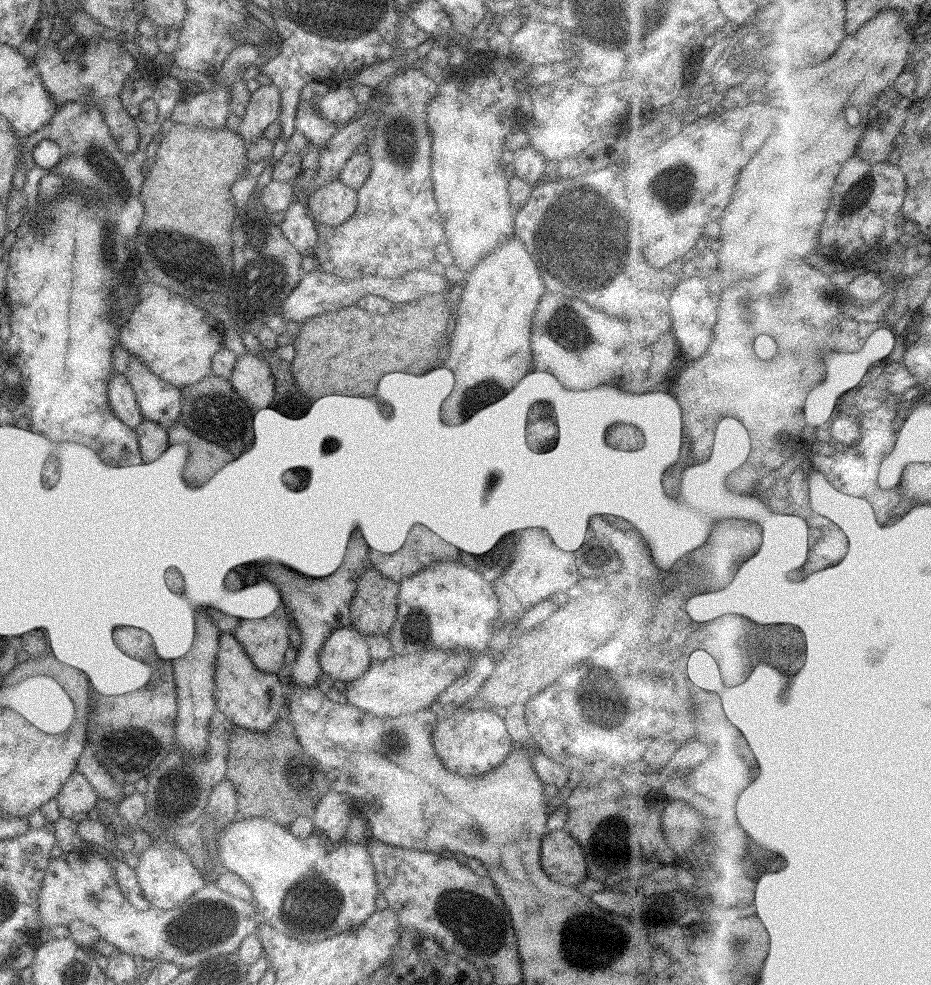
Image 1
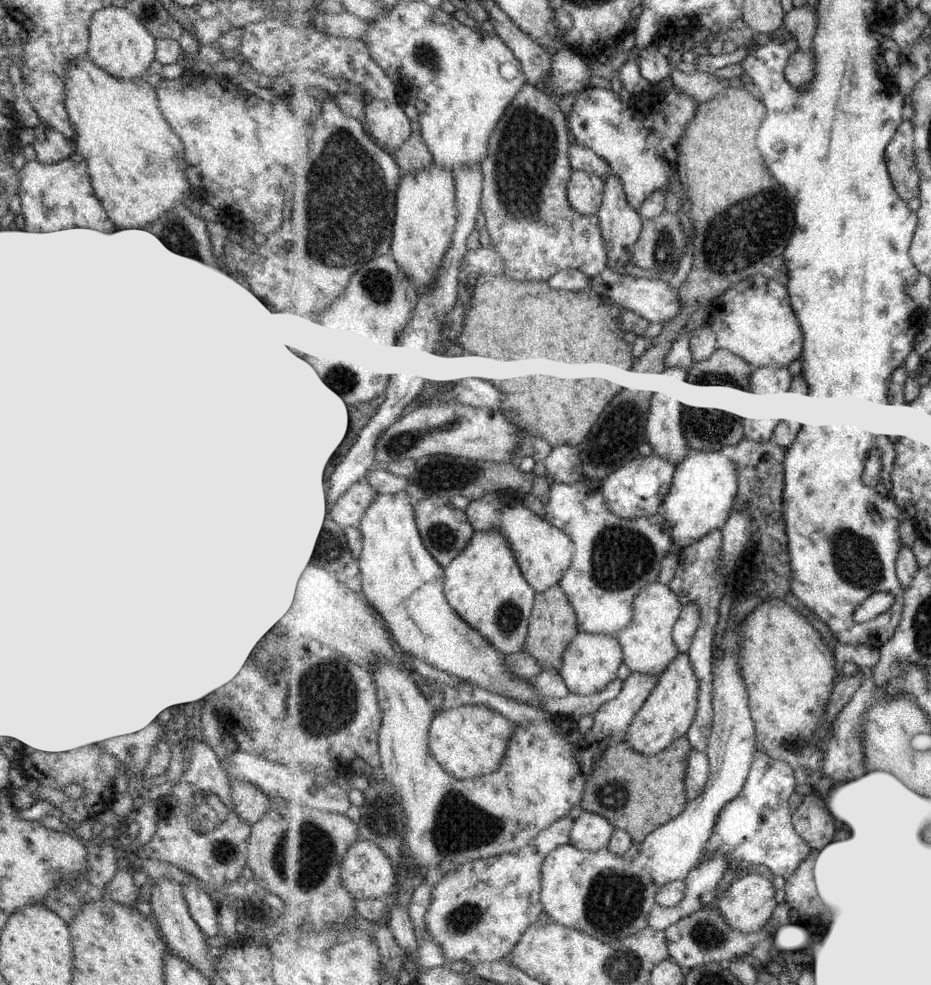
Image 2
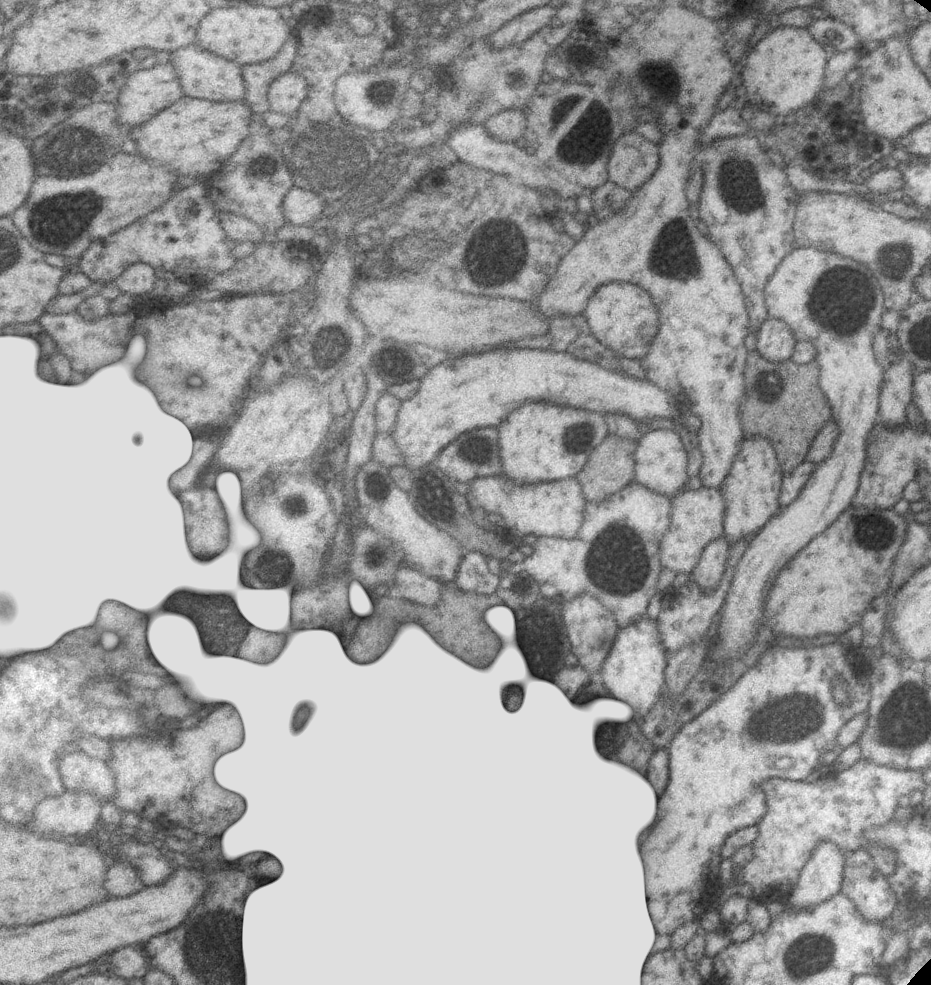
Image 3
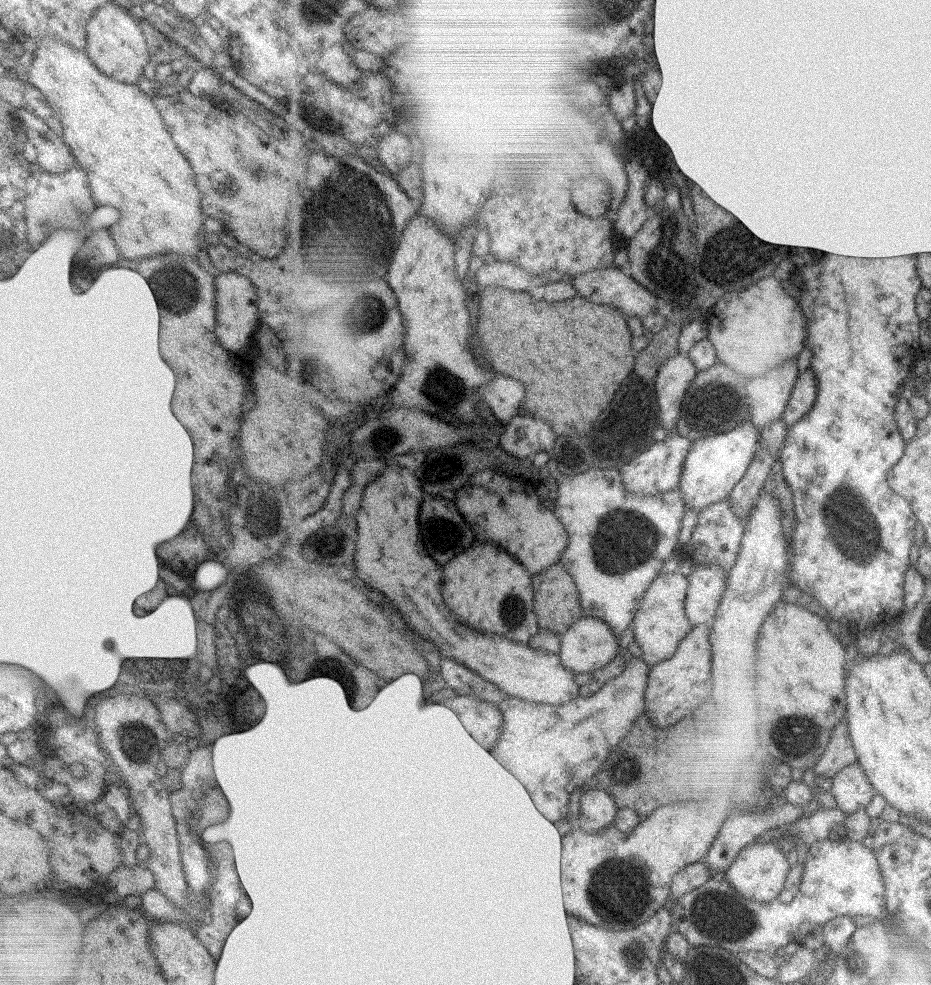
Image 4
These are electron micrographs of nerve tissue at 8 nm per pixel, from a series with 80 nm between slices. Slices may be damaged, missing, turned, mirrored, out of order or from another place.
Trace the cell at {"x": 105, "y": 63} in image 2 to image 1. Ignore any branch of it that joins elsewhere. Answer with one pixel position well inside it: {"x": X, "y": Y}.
{"x": 817, "y": 27}

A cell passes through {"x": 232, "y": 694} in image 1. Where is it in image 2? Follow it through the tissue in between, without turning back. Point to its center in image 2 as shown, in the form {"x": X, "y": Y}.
{"x": 665, "y": 718}

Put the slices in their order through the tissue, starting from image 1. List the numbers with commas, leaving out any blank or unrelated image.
1, 4, 3, 2

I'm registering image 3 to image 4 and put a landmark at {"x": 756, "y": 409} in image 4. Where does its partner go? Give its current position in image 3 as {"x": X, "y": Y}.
{"x": 628, "y": 748}

